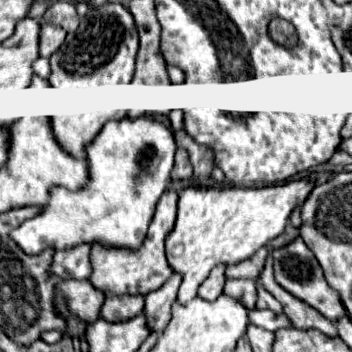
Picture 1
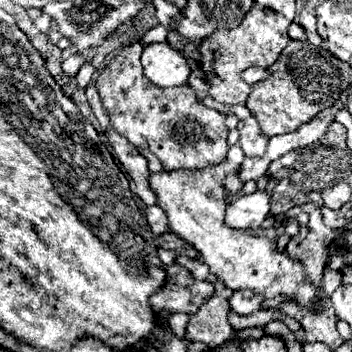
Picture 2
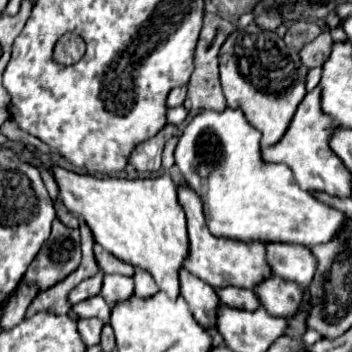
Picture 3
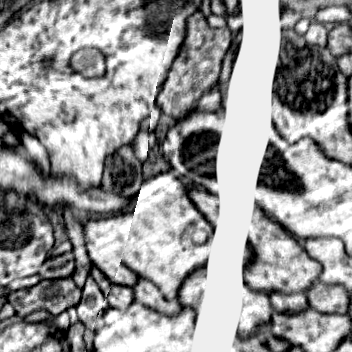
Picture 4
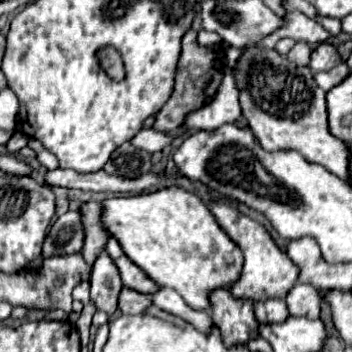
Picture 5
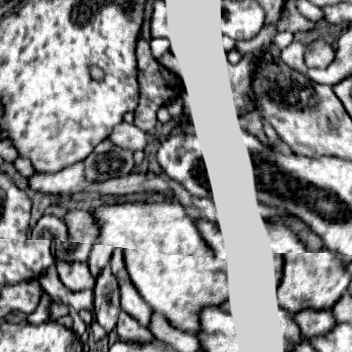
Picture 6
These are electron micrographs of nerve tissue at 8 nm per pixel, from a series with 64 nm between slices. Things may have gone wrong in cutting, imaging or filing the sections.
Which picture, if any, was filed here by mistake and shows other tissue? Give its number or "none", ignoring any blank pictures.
2

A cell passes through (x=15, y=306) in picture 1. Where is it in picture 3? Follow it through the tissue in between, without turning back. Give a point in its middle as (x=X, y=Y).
(x=348, y=285)

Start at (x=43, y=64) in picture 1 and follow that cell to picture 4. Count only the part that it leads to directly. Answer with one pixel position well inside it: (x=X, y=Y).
(x=348, y=64)

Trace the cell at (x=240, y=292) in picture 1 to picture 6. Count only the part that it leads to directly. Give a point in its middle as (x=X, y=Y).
(x=127, y=330)

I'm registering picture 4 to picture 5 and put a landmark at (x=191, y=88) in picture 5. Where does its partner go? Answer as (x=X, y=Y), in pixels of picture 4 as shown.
(x=184, y=74)

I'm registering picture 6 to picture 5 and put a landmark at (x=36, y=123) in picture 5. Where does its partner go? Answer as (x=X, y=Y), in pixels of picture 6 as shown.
(x=7, y=118)

